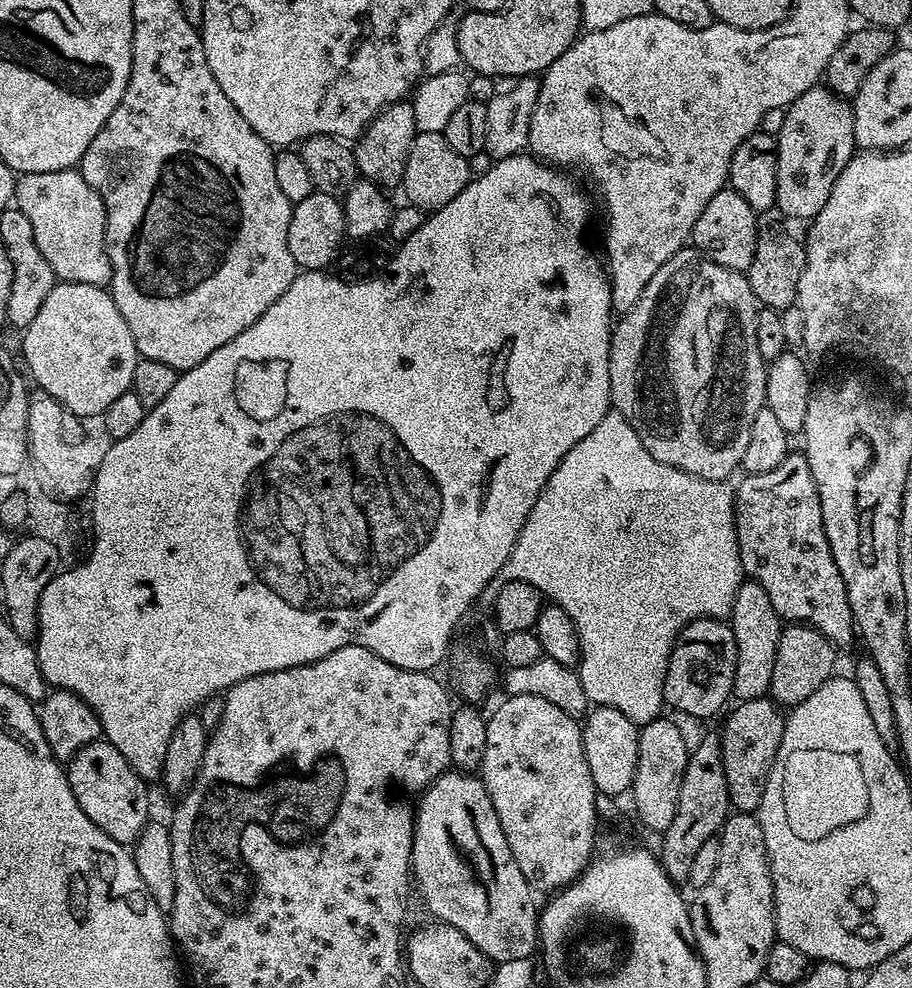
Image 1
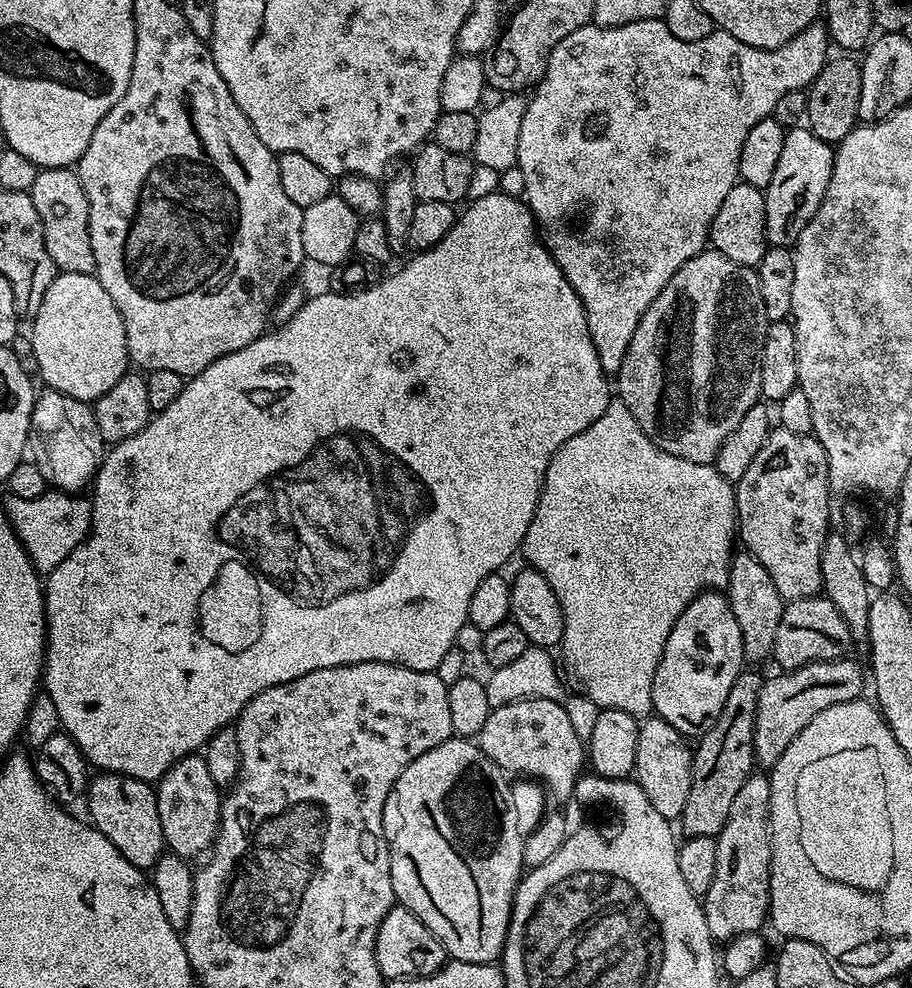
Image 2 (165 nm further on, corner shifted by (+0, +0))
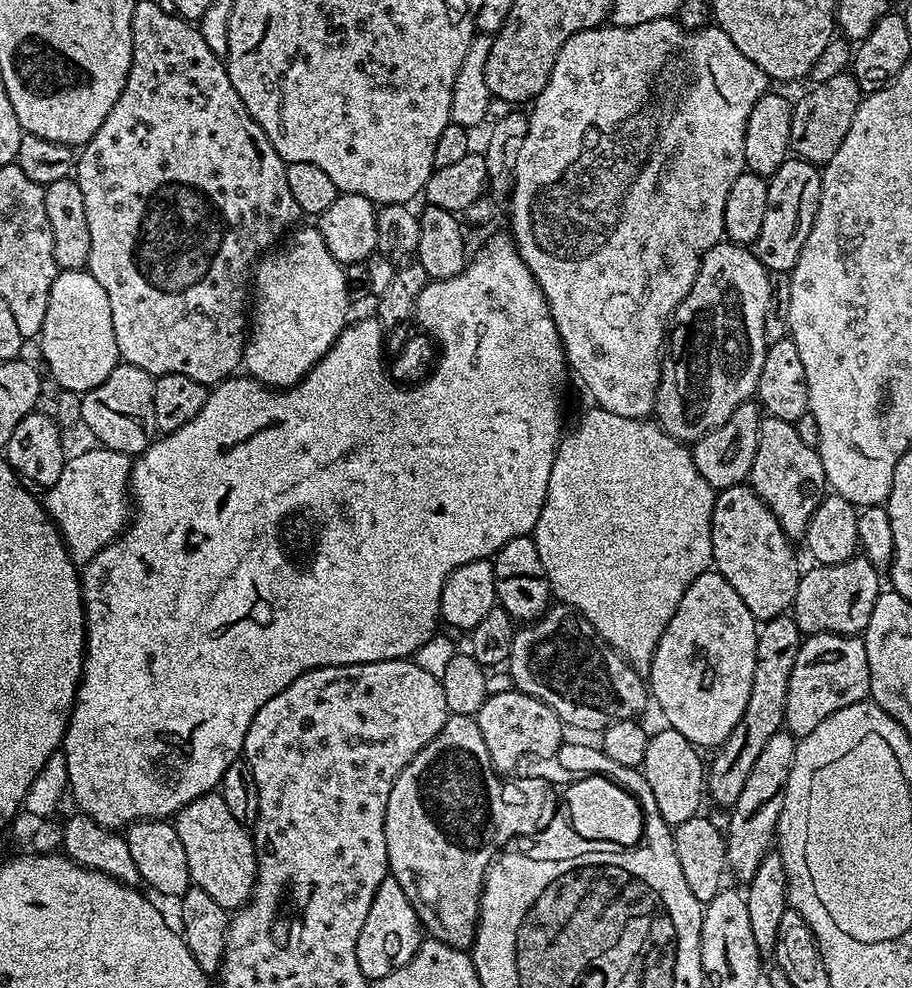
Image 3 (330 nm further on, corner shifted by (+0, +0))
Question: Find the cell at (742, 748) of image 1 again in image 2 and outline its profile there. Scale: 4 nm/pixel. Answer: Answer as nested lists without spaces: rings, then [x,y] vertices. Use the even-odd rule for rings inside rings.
[[[841,658],[838,660],[819,660],[813,664],[807,664],[801,668],[784,670],[779,673],[781,676],[772,676],[763,681],[758,694],[758,710],[754,718],[754,754],[756,755],[756,764],[761,769],[770,770],[778,762],[778,758],[782,758],[782,754],[786,754],[786,746],[790,746],[790,742],[794,742],[794,738],[798,738],[798,734],[802,730],[806,730],[806,726],[810,726],[810,722],[814,722],[814,718],[818,718],[818,714],[822,714],[822,710],[826,710],[830,706],[838,706],[842,702],[850,702],[851,700],[861,699],[864,688],[864,680],[866,684],[866,672],[859,668],[852,661],[852,658]]]

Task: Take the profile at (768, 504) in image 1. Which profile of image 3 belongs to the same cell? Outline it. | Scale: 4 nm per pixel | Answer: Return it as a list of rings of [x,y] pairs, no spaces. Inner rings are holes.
[[[765,415],[761,419],[758,430],[758,450],[754,454],[750,486],[756,491],[756,495],[762,498],[762,502],[774,514],[774,518],[778,518],[778,522],[789,540],[796,542],[803,537],[814,510],[826,494],[827,482],[826,474],[822,470],[822,458],[819,451],[816,448],[806,446],[806,442],[802,442],[802,438],[798,438],[796,425],[782,422],[782,418]]]

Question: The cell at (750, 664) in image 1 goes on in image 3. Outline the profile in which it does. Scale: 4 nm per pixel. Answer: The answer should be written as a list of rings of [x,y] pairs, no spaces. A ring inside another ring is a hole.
[[[747,483],[721,488],[716,492],[712,511],[712,563],[715,571],[720,572],[722,578],[726,578],[730,586],[734,586],[734,590],[738,590],[738,598],[746,602],[746,610],[750,610],[757,622],[785,615],[792,607],[802,575],[801,569],[796,569],[796,556],[792,553],[792,548],[793,541],[782,530],[778,518],[774,518],[762,498]]]

